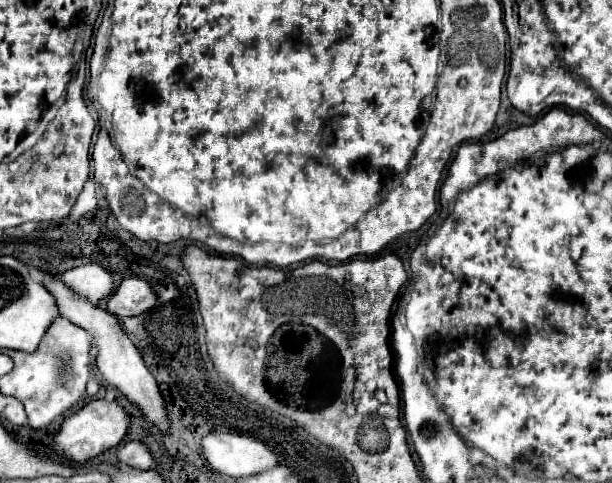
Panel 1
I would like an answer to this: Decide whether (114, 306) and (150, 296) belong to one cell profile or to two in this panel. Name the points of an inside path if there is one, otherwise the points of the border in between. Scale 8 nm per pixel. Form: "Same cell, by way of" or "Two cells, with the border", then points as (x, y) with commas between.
Same cell, by way of (130, 293)

